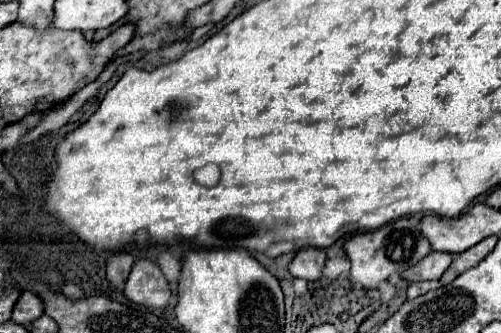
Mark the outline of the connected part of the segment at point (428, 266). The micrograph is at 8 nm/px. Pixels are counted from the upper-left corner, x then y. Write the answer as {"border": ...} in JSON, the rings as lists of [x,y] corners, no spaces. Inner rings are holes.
{"border":[[[430,252],[420,264],[408,268],[408,272],[404,272],[402,276],[410,282],[440,280],[440,276],[450,266],[450,262],[452,262],[452,254],[448,254],[448,252]]]}

